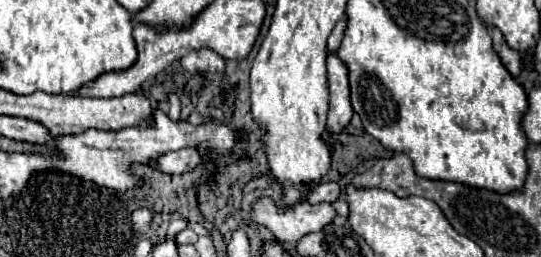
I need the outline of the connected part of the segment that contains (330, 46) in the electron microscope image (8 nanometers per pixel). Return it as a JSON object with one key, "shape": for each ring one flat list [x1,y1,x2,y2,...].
{"shape":[[341,19,337,23,337,29,333,29,333,33,329,35,329,39,327,39,327,53,335,53,335,49,339,49,343,31,345,31,345,19]]}

